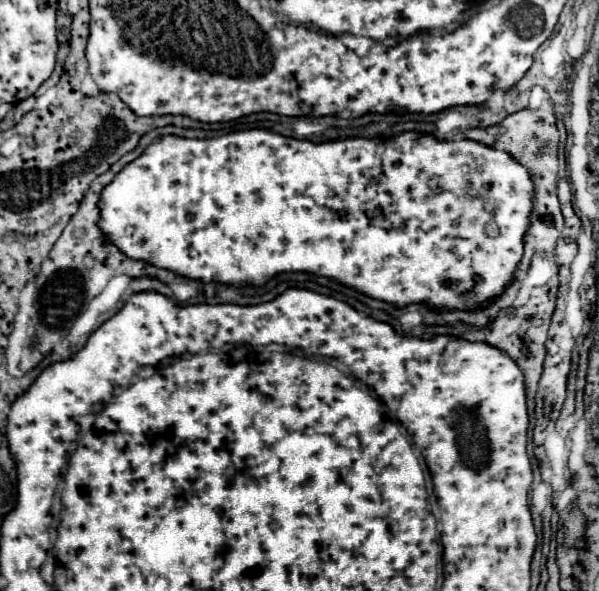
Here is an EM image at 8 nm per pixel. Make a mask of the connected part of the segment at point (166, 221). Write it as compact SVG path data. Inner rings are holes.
M241 130L223 134L219 138L209 140L187 140L165 136L153 142L141 158L127 164L109 186L105 186L99 208L103 234L115 242L115 246L135 260L151 262L159 268L173 270L187 278L197 278L203 282L223 282L223 284L265 284L271 276L281 272L313 272L319 276L329 276L347 284L371 298L379 298L391 302L395 306L407 306L413 302L425 302L435 308L465 308L473 310L483 306L489 298L503 292L507 282L511 282L515 266L523 256L523 234L529 228L531 214L531 194L533 182L525 166L515 162L507 152L483 146L471 140L459 142L437 142L431 136L419 136L413 132L405 132L397 136L397 140L367 140L367 138L349 138L341 142L323 142L315 144L309 140L285 138L281 134L269 130ZM379 210L389 222L391 228L377 228L369 224L369 212Z

